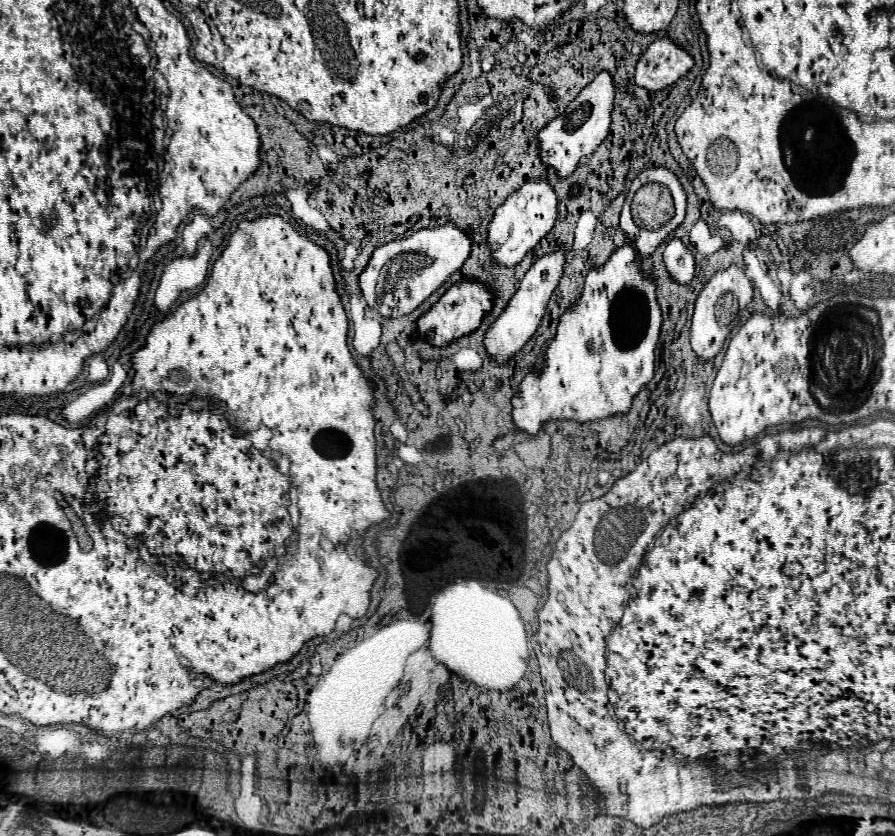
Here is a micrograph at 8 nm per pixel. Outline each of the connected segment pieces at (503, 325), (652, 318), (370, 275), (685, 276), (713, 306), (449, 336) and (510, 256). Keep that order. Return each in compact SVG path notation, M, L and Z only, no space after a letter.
M562 248L556 250L556 252L550 252L546 256L542 256L540 260L536 260L532 264L532 268L526 272L520 288L510 298L508 306L504 308L504 312L488 328L488 332L484 336L484 346L486 346L486 352L490 356L494 356L494 360L498 364L512 360L522 350L522 346L534 336L534 332L536 332L536 328L538 328L538 324L540 324L540 320L542 320L542 316L546 312L548 300L550 300L554 288L558 286L558 280L562 278L564 262L566 262L566 254L564 254Z
M624 244L608 258L604 266L588 272L580 300L576 300L572 310L566 310L560 316L558 334L546 350L546 366L540 374L528 374L522 380L518 394L512 398L514 424L528 434L538 434L540 426L550 420L590 422L614 414L626 414L634 396L654 376L660 326L662 312L656 302L656 286L638 270L634 246Z
M454 224L438 228L424 228L410 238L394 240L378 246L366 270L358 276L358 284L366 304L384 318L400 318L414 312L432 292L436 292L446 278L450 278L470 256L470 238Z
M672 238L664 248L664 266L678 284L688 284L694 276L694 256L680 238Z
M738 266L720 270L718 274L710 278L710 282L704 286L704 290L700 292L696 300L692 326L690 326L690 344L700 358L712 360L720 352L724 340L730 336L732 328L736 326L736 318L742 310L742 304L748 304L752 300L752 292L754 292L752 282L746 278L744 270Z
M460 280L424 316L420 316L420 320L416 322L416 336L438 348L448 346L450 342L474 332L480 326L482 318L490 312L490 308L492 308L492 292L484 288L484 284L474 280Z
M546 180L526 182L518 192L508 196L496 210L494 218L488 224L488 248L494 262L502 266L516 266L520 260L552 230L556 222L556 194Z

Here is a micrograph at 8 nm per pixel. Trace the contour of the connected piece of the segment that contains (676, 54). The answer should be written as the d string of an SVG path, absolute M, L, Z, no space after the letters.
M660 38L648 46L636 64L634 82L650 92L664 90L694 66L692 56L670 38Z

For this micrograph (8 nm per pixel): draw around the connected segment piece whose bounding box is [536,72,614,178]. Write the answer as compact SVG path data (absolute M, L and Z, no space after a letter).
M600 72L592 84L588 84L576 100L570 102L570 106L564 112L564 118L550 120L540 132L538 132L538 150L542 164L548 164L556 170L558 178L568 178L578 166L582 158L588 158L600 142L608 136L610 128L610 112L612 112L612 100L614 100L614 84L608 72Z

